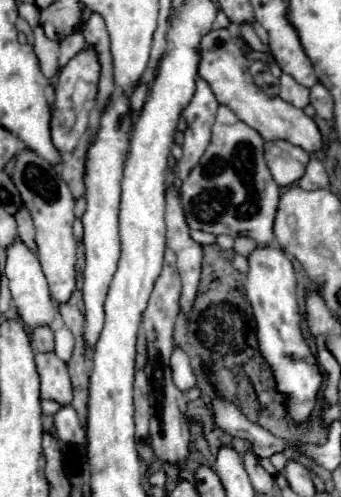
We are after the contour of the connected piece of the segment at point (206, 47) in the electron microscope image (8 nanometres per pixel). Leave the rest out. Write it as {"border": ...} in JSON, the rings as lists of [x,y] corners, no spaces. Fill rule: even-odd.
{"border":[[[212,28],[208,34],[200,40],[200,64],[198,64],[198,76],[204,78],[216,100],[224,106],[228,106],[242,122],[252,126],[264,140],[288,140],[294,146],[304,148],[306,152],[316,152],[322,148],[322,136],[318,132],[318,126],[312,118],[306,118],[306,114],[282,100],[280,96],[270,98],[266,96],[254,82],[248,70],[248,58],[242,54],[236,40],[230,36],[228,28]]]}

